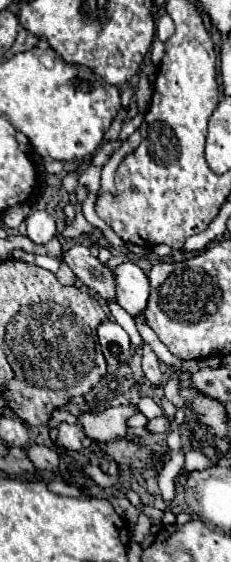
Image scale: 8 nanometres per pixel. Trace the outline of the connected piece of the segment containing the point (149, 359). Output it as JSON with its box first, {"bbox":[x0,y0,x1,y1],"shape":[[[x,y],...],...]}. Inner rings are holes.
{"bbox":[142,344,162,386],"shape":[[[144,344],[144,354],[142,354],[142,370],[144,376],[150,380],[152,386],[162,386],[162,370],[158,358],[150,352],[150,348]]]}

